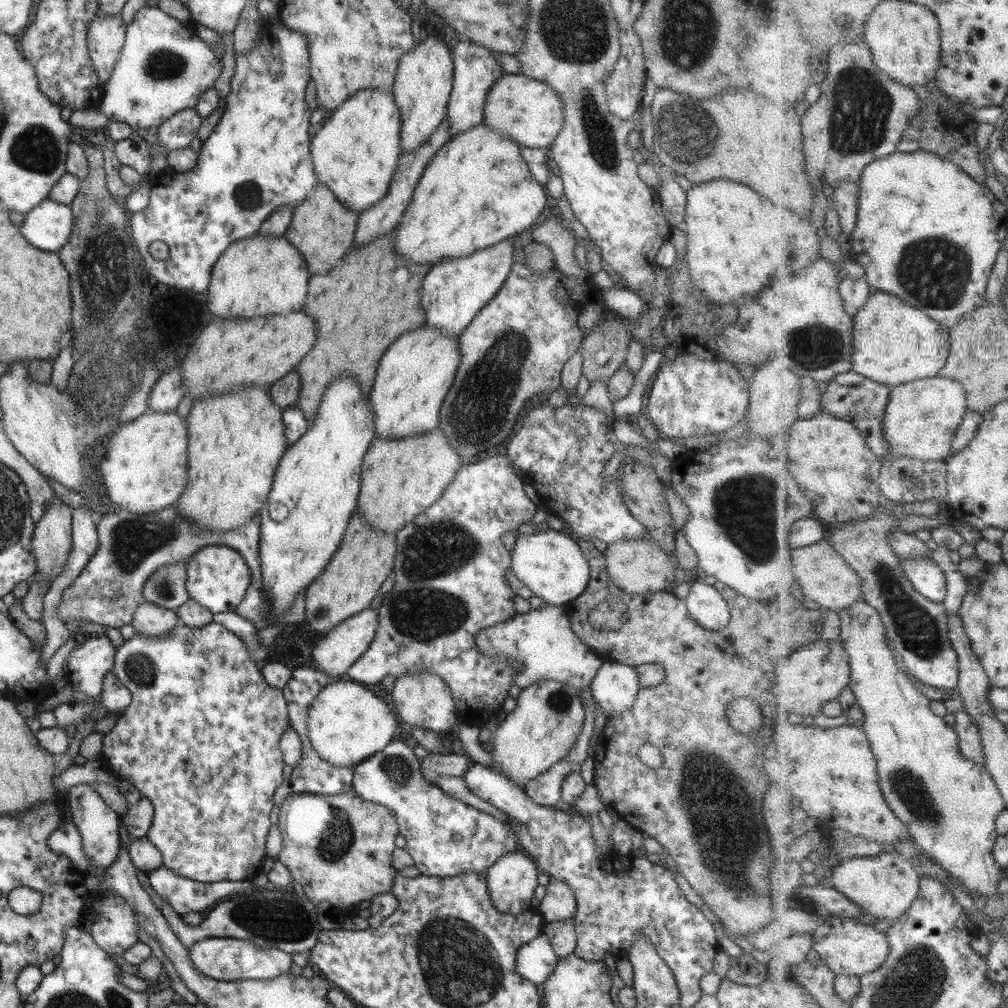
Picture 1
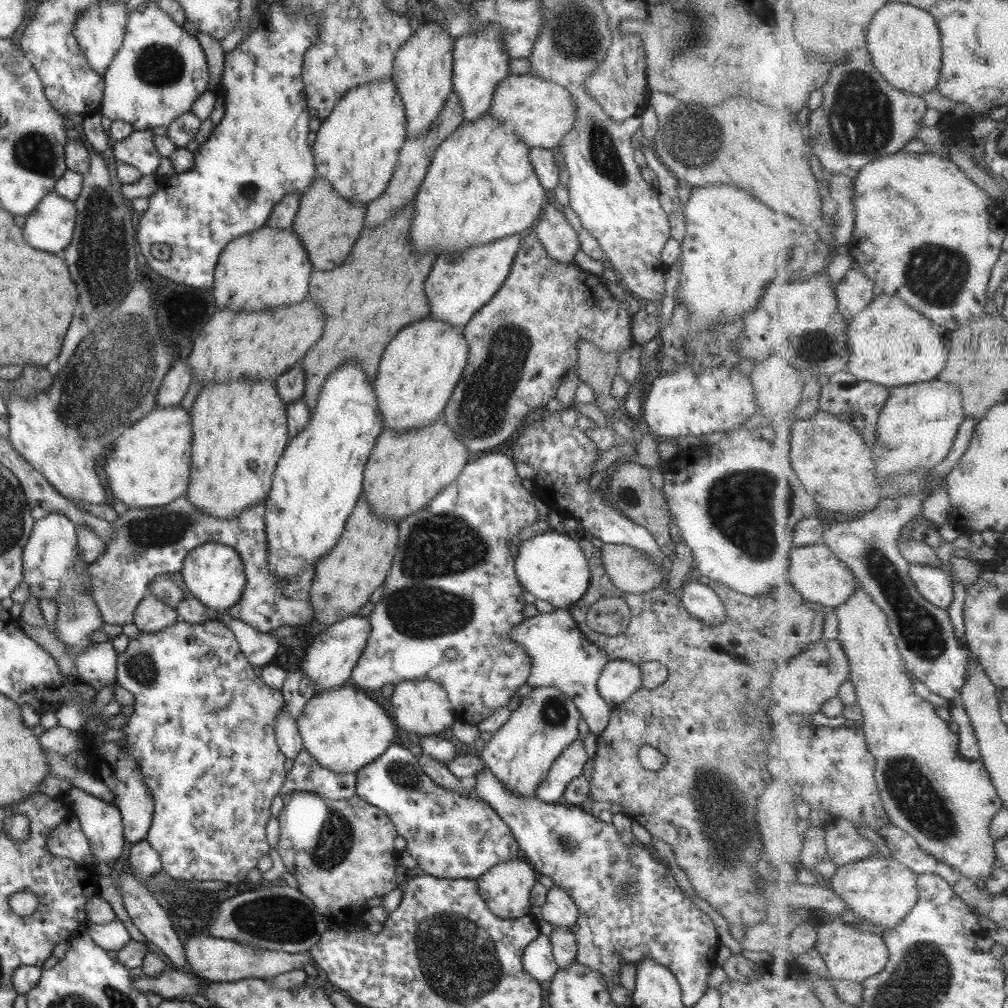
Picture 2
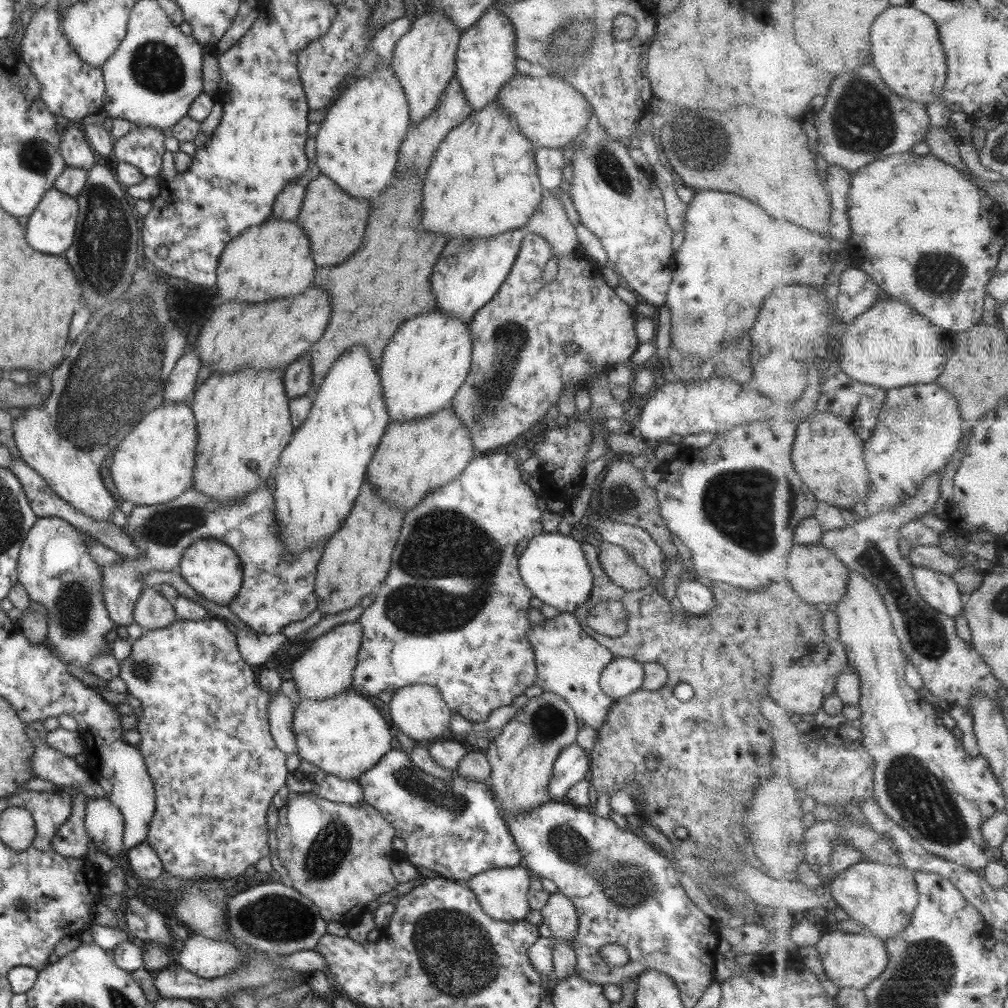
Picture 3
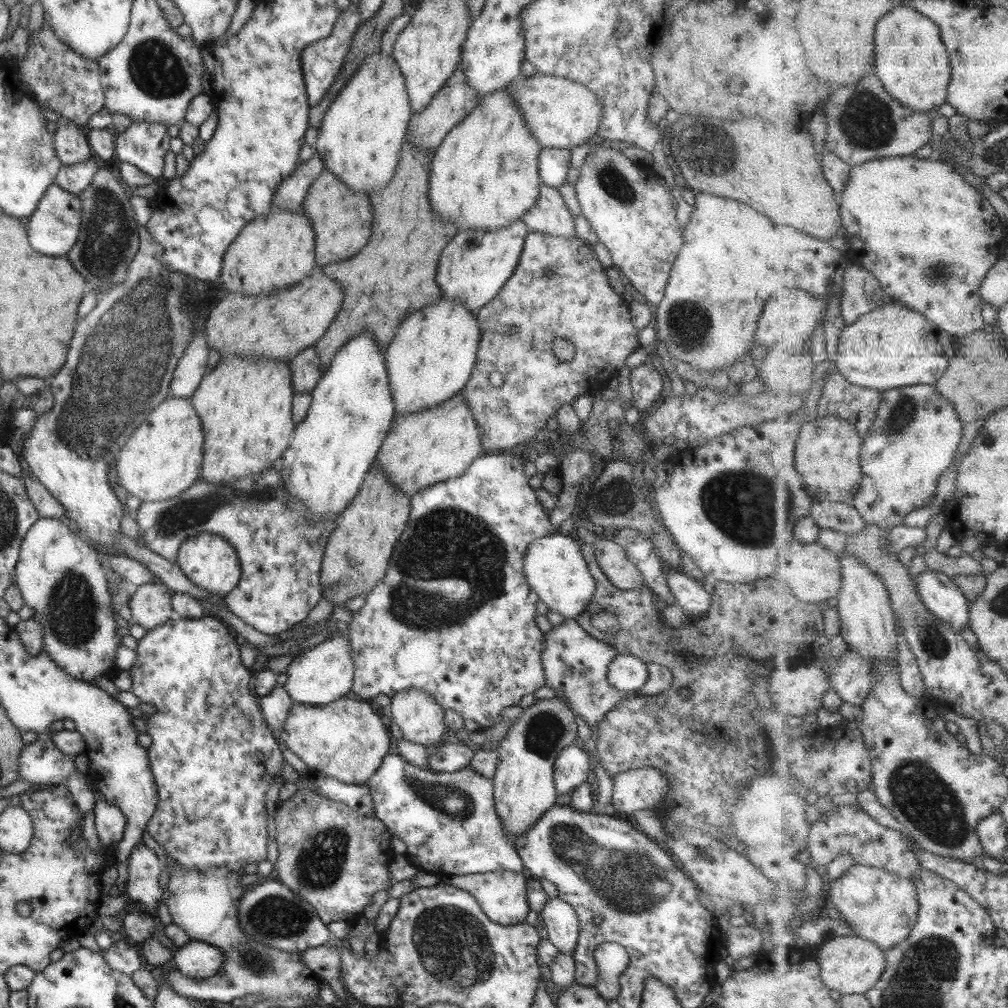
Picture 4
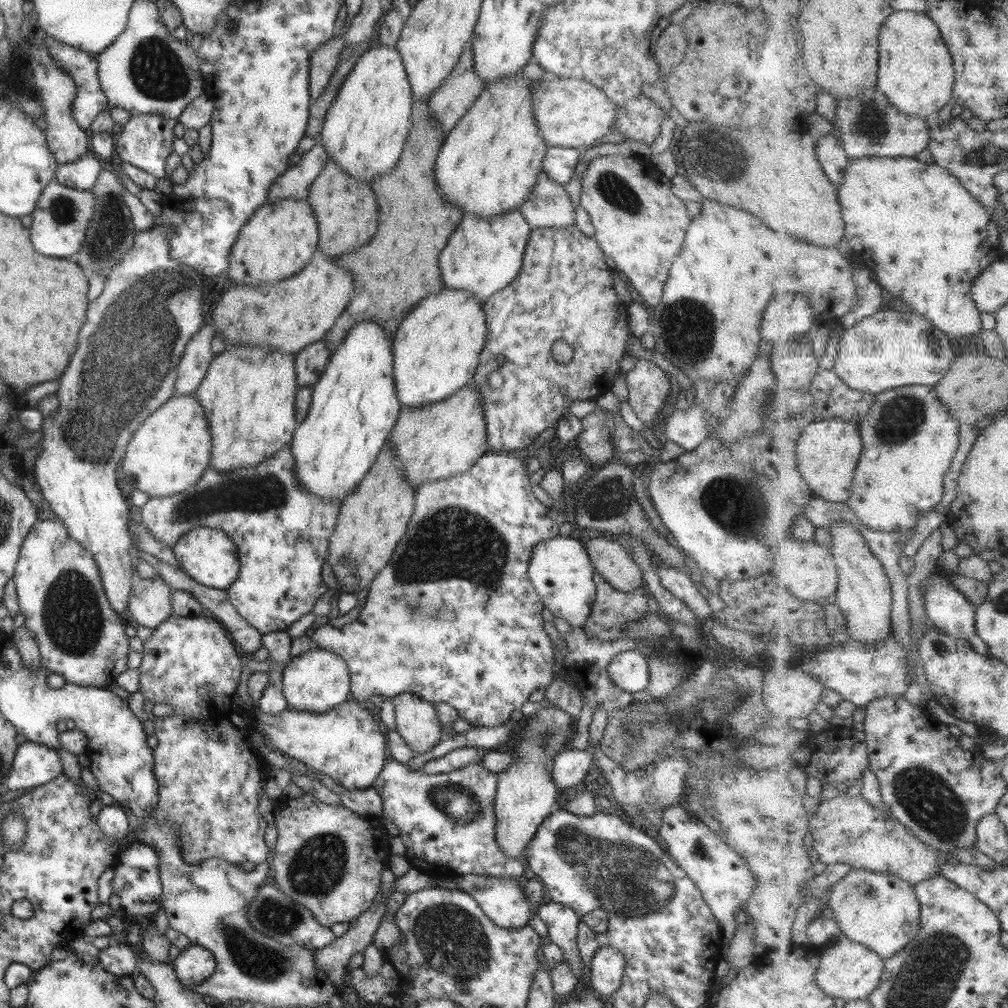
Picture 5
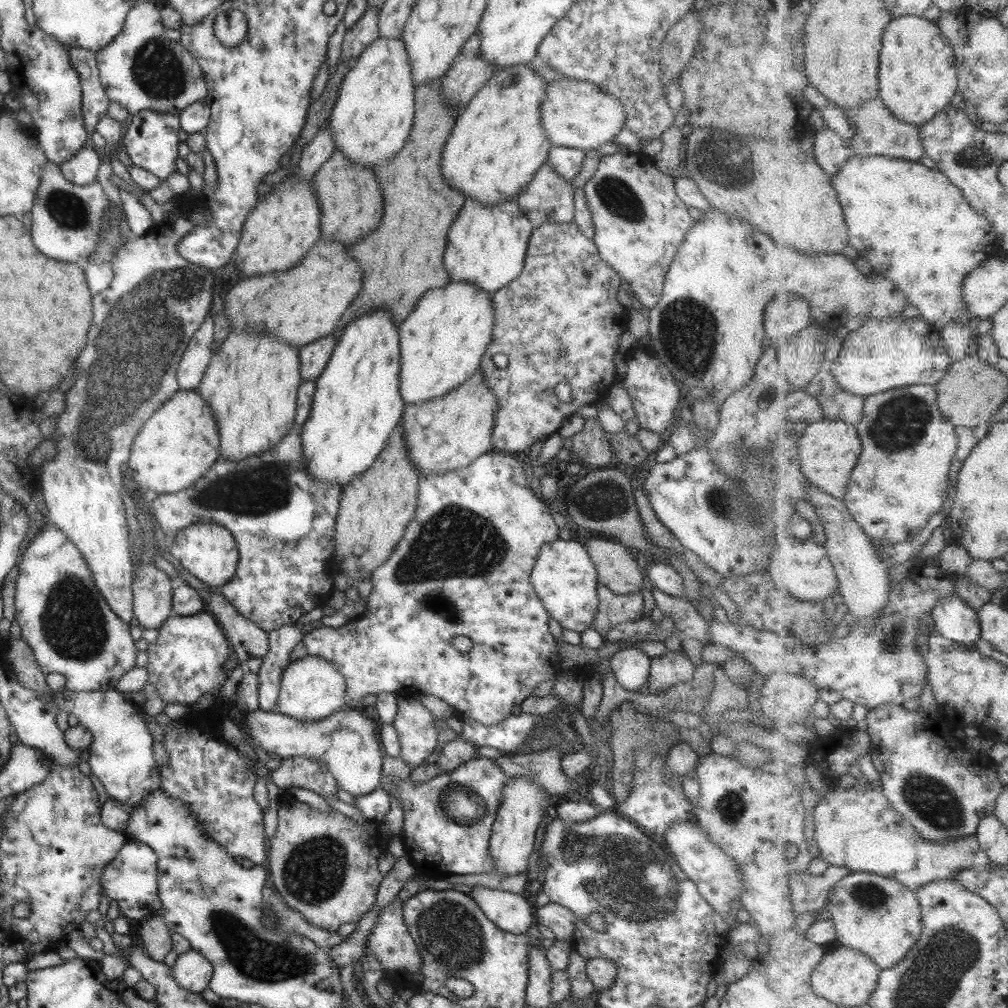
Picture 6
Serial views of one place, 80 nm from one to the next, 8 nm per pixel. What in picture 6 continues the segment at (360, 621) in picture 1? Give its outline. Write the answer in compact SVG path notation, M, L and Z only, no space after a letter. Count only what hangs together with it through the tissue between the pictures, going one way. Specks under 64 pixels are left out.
M305 655L291 661L284 668L273 712L279 712L297 722L319 722L349 703L345 683L345 679L331 662L321 657Z

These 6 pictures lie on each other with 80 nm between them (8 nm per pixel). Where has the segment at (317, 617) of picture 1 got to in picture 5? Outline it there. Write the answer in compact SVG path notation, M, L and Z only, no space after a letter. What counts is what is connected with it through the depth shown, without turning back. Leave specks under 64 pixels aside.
M388 442L377 454L367 474L353 488L353 493L340 502L336 525L328 538L326 561L338 585L335 594L358 591L367 587L387 564L396 542L408 528L414 507L414 488L408 485L394 462Z

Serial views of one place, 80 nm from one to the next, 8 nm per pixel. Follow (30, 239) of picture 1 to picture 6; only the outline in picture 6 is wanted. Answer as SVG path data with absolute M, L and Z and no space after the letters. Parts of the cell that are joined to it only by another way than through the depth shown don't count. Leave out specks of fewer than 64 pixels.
M48 162L42 168L40 183L35 191L31 207L31 243L47 258L83 265L87 254L97 246L99 234L107 230L107 219L103 217L109 201L103 194L99 182L94 180L87 186L75 186L67 182L57 164Z

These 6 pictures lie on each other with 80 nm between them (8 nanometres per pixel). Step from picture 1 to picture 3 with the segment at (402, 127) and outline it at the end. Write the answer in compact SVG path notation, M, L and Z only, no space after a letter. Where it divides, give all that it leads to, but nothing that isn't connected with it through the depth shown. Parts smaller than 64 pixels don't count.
M427 11L411 25L396 42L389 66L405 95L410 125L418 124L437 108L439 97L454 77L455 51L461 34L442 12Z

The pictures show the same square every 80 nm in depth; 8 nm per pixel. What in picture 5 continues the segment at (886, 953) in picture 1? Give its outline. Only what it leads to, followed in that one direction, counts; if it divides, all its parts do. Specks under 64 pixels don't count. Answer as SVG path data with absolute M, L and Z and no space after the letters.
M841 936L833 946L822 952L820 967L816 973L819 988L825 991L829 998L842 998L845 1002L857 999L868 999L882 982L886 963L874 950L860 942Z

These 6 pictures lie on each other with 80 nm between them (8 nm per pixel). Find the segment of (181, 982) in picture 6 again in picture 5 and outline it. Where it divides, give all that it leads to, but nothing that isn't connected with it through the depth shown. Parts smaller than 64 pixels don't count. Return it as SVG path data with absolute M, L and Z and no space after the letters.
M190 944L176 954L172 967L177 981L191 988L209 979L215 970L216 962L206 948Z

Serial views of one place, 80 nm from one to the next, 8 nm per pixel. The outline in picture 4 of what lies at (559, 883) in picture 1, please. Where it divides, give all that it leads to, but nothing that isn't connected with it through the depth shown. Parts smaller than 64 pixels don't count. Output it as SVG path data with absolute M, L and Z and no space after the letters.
M559 897L547 900L538 912L548 939L558 951L571 955L578 937L578 920L570 904Z

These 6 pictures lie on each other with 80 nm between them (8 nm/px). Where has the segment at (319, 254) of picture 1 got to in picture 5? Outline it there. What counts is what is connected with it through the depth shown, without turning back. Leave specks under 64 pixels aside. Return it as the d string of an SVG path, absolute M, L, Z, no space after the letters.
M330 160L323 165L321 172L309 185L305 199L317 220L316 250L321 251L325 257L331 256L331 259L335 259L335 256L347 255L361 249L371 241L377 230L379 213L370 183L351 178Z

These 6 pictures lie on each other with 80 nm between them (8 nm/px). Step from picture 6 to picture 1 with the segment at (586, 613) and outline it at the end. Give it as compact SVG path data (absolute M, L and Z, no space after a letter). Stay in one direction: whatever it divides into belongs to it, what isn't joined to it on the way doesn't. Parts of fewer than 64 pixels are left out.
M547 528L532 534L516 534L509 547L510 569L515 576L547 605L562 605L577 598L587 586L589 578L586 555L578 544L559 531Z

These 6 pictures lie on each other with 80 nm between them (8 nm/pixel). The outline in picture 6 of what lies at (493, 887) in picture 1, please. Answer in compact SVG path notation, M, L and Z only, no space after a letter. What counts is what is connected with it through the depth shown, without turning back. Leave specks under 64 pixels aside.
M481 884L470 888L467 895L498 929L516 935L533 930L534 905L525 894L489 889Z

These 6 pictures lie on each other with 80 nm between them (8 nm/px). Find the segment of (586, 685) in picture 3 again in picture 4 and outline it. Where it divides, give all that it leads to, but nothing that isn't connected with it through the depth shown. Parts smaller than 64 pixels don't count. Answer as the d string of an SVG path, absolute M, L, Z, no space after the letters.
M563 619L561 624L543 633L540 661L543 667L544 686L561 695L571 709L587 726L597 725L609 710L613 710L623 698L637 693L619 693L606 681L607 665L616 652L606 644L589 636L573 619Z

